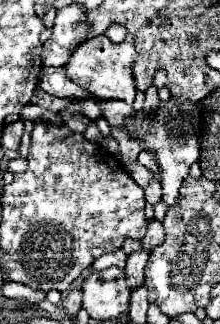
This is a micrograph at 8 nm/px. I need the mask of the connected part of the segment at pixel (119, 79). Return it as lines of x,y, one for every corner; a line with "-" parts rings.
128,34
126,41
120,45
110,43
110,39
106,35
94,37
84,41
78,51
72,53
72,57
66,63
66,75
80,85
82,89
86,89
90,95
98,97
98,99
122,99
126,103
132,103
136,97
134,91
134,77
132,77
132,63
134,63
134,39

